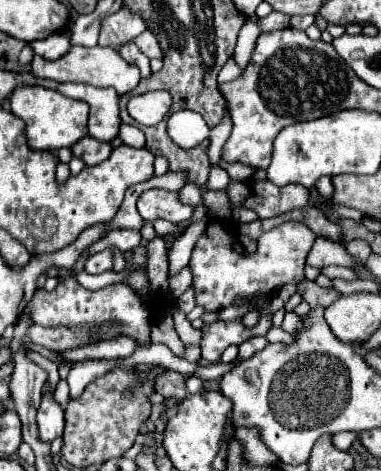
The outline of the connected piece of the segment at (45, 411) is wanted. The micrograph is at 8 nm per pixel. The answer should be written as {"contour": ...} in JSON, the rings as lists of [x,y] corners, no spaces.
{"contour":[[[51,391],[41,395],[41,403],[37,407],[37,425],[43,441],[53,441],[55,437],[63,435],[63,429],[65,429],[63,407],[55,401]]]}

